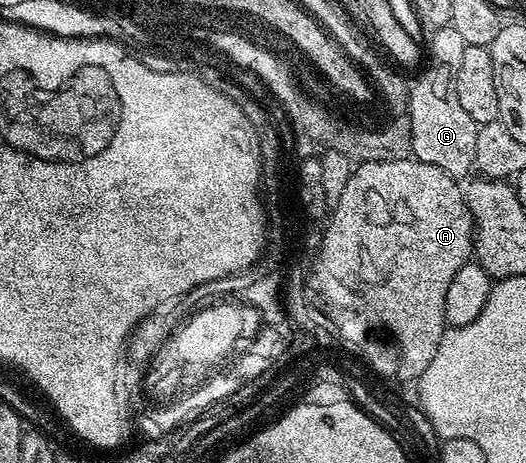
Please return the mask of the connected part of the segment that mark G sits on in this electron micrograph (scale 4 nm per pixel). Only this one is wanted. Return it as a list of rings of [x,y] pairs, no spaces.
[[[412,89],[406,113],[409,115],[409,146],[418,157],[441,168],[456,180],[463,180],[467,173],[472,173],[475,164],[473,148],[477,144],[479,127],[466,114],[465,108],[461,108],[453,92],[447,94],[444,102],[439,98],[430,102],[423,98],[421,91]]]

